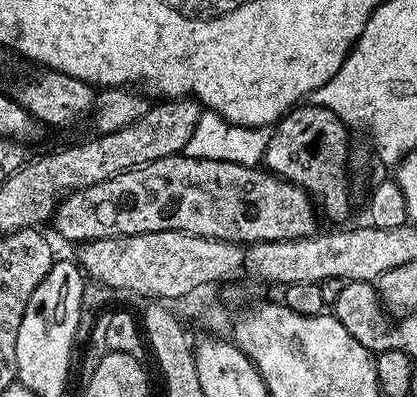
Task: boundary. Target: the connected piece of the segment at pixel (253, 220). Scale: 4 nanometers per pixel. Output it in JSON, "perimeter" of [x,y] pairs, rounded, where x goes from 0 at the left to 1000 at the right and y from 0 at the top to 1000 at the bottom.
{"perimeter":[[[439,383],[365,403],[365,413],[345,413],[240,463],[221,463],[221,474],[165,481],[139,511],[125,569],[139,577],[144,597],[161,599],[163,607],[177,610],[175,615],[405,579],[540,610],[607,615],[741,599],[765,577],[760,547],[765,549],[758,509],[746,491],[724,471],[707,469],[703,458],[683,458],[679,448],[635,423],[547,413],[547,403],[480,403],[456,398]]]}

